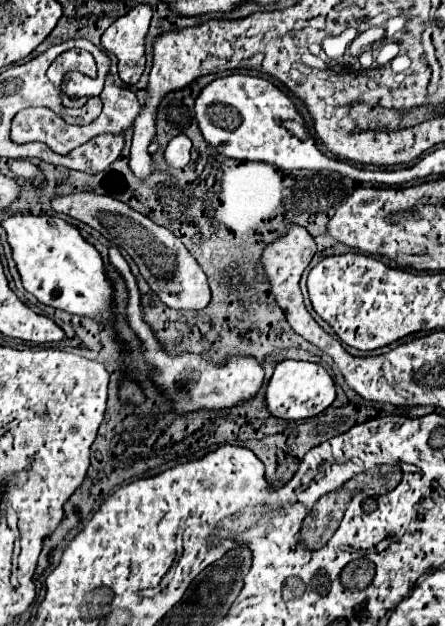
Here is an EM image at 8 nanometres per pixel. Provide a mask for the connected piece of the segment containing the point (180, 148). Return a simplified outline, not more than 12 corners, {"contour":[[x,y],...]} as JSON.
{"contour":[[174,136],[164,148],[172,168],[190,162],[190,138]]}

